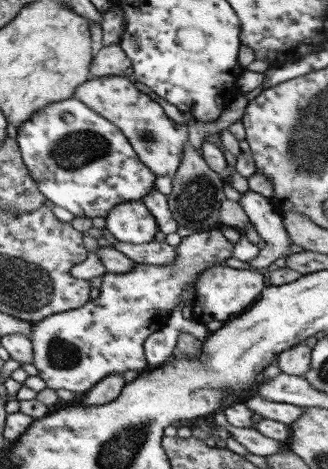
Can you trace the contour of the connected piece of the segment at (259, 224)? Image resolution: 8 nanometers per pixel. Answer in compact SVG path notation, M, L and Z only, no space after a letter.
M247 190L240 194L237 202L265 243L263 249L258 250L252 260L246 261L247 265L256 269L265 268L279 257L285 259L291 254L288 250L291 243L283 224L281 224L281 217L276 213L275 207L268 198Z

